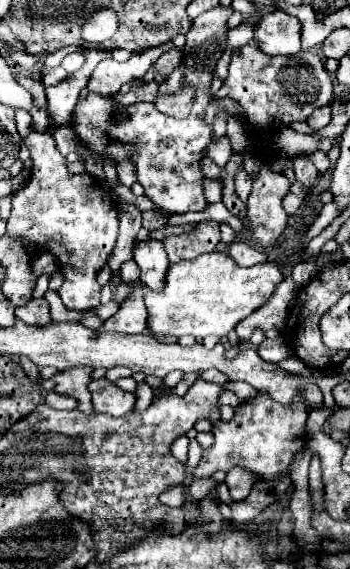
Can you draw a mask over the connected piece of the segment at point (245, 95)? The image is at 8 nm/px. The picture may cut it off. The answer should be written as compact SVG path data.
M249 44L231 52L229 76L221 90L212 97L233 98L239 102L239 116L255 130L269 130L271 126L289 126L293 120L305 120L315 108L329 106L333 100L333 82L327 74L323 60L315 52L301 52L293 58L273 58L261 52L259 44Z

